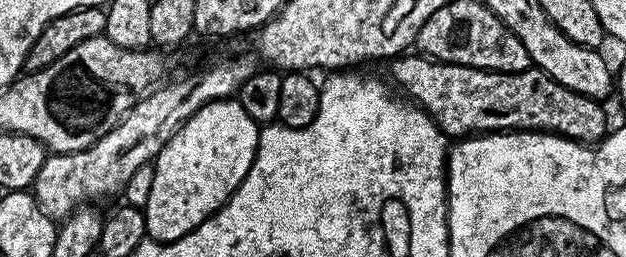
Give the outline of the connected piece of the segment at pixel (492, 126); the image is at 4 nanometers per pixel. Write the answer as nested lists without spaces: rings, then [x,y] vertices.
[[[402,54],[396,57],[388,65],[389,72],[393,75],[394,82],[403,91],[409,92],[408,99],[421,111],[426,112],[429,119],[445,133],[446,137],[465,138],[470,134],[524,130],[551,132],[554,136],[566,136],[568,140],[578,140],[581,144],[592,146],[607,135],[610,124],[608,118],[605,117],[606,105],[602,101],[592,100],[583,94],[575,94],[575,90],[567,90],[567,86],[555,82],[541,68],[530,66],[522,72],[483,72],[480,68],[444,64],[442,60],[430,60],[424,54],[409,55],[413,54]]]

